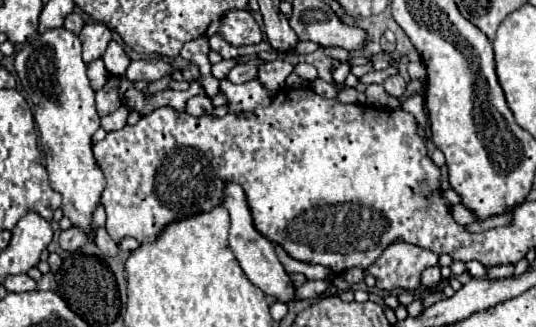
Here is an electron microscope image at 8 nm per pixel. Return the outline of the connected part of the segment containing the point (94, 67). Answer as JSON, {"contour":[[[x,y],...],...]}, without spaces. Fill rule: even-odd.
{"contour":[[[101,60],[91,62],[91,64],[87,66],[87,76],[89,76],[89,80],[91,80],[91,88],[93,88],[93,90],[101,90],[101,88],[105,86],[105,82],[107,82],[107,70],[105,70],[103,62],[101,62]]]}

